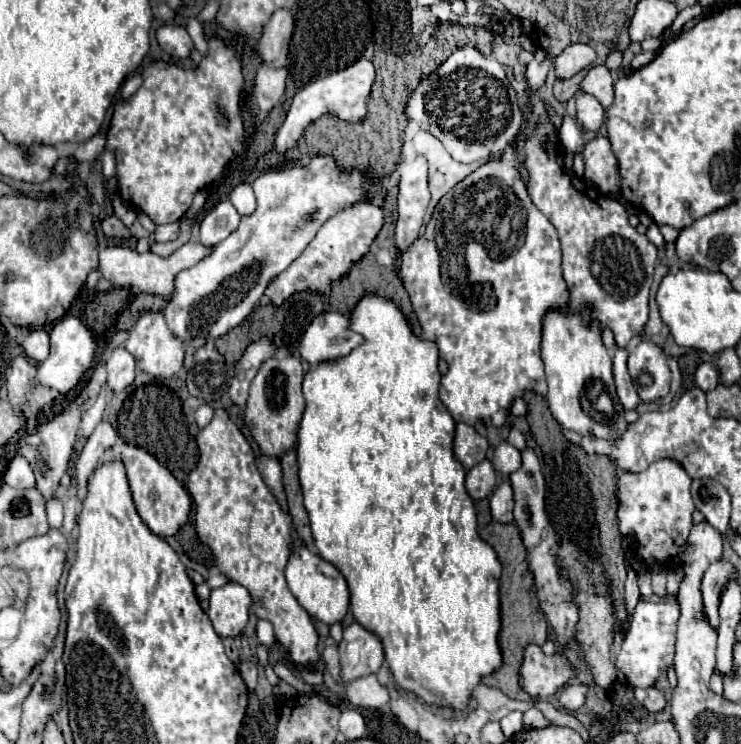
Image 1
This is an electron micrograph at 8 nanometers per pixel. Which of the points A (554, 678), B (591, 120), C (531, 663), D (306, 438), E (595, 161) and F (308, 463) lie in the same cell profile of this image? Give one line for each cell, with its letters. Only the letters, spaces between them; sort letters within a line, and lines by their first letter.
A C
B
D F
E

